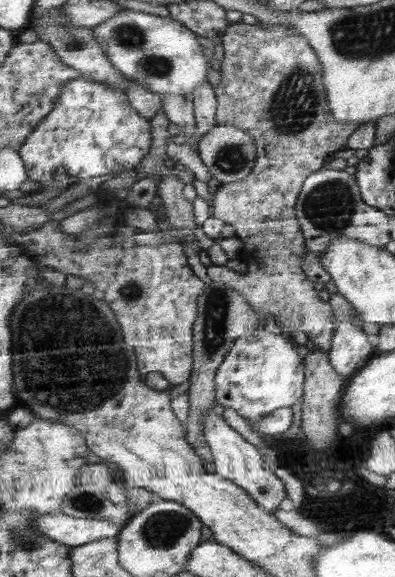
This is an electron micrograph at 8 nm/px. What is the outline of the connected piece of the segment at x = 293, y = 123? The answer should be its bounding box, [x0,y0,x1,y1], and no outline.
[206,21,362,353]

